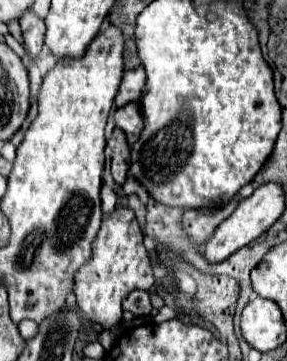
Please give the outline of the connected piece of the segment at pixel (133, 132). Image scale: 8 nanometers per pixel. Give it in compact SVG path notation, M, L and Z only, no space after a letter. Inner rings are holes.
M133 101L133 103L127 103L125 107L119 107L113 113L113 119L115 119L115 127L125 131L127 143L133 145L139 139L139 133L143 131L143 117L141 117L139 103Z

